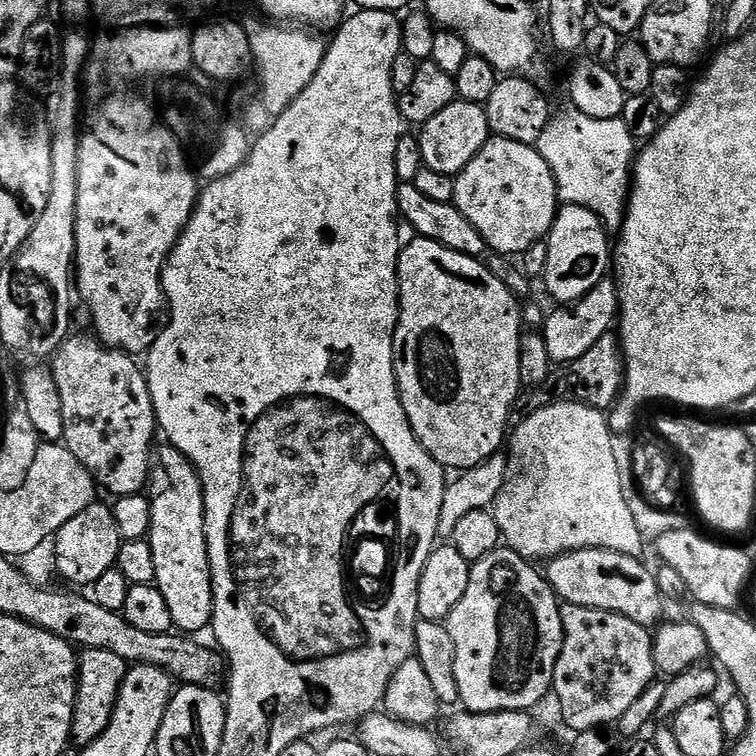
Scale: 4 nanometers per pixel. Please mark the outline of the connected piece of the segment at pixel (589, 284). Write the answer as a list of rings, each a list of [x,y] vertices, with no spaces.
[[[560,204],[552,229],[548,231],[546,243],[548,257],[542,283],[548,292],[561,305],[567,306],[578,302],[605,280],[610,272],[610,244],[608,248],[609,229],[605,228],[598,214],[586,210],[586,206]]]

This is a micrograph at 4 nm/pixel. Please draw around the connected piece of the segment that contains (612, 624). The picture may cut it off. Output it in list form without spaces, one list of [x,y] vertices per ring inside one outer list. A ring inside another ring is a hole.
[[[561,603],[560,617],[562,618],[562,630],[564,631],[564,641],[562,642],[562,654],[558,658],[558,666],[554,666],[554,678],[552,679],[552,692],[556,700],[560,703],[560,716],[564,719],[564,724],[568,728],[573,728],[573,733],[591,732],[593,730],[603,729],[603,724],[615,725],[621,718],[622,714],[626,714],[626,710],[630,710],[630,705],[638,698],[642,698],[642,694],[657,679],[656,663],[654,662],[654,654],[652,653],[653,633],[649,629],[643,628],[638,622],[630,622],[630,618],[626,618],[622,614],[614,614],[610,610],[594,610],[593,608],[583,608],[582,606],[574,606],[573,604]]]

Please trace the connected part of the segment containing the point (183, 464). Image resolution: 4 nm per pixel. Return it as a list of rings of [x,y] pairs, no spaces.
[[[164,446],[164,449],[159,449],[158,452],[158,464],[164,467],[164,476],[168,479],[168,485],[160,492],[160,497],[155,497],[152,500],[152,529],[147,534],[147,541],[152,545],[154,550],[154,570],[156,571],[156,587],[159,588],[162,598],[166,598],[166,606],[170,606],[170,618],[172,619],[173,625],[181,633],[184,634],[200,634],[200,632],[209,627],[212,622],[212,571],[210,570],[210,562],[208,561],[208,543],[206,542],[206,530],[204,529],[204,487],[200,481],[200,475],[196,473],[196,468],[191,462],[185,458],[177,448],[171,446]]]

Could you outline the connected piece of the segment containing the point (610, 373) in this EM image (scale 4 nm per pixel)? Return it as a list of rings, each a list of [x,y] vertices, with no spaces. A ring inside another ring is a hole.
[[[612,332],[605,334],[584,356],[563,365],[559,372],[549,379],[545,387],[528,390],[521,395],[518,401],[521,413],[537,412],[553,401],[570,399],[592,408],[611,409],[617,403],[623,389],[624,361],[619,337]]]

